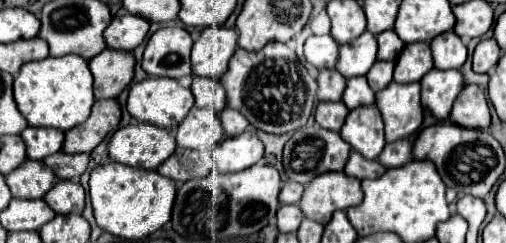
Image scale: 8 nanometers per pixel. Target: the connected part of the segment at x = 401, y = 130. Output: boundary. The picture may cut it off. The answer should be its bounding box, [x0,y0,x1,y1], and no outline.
[376,83,424,141]

